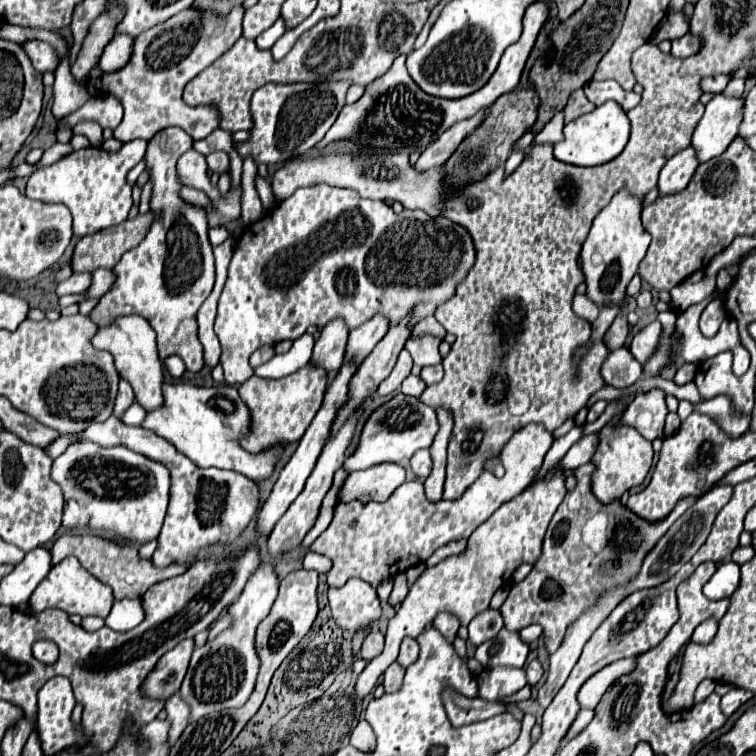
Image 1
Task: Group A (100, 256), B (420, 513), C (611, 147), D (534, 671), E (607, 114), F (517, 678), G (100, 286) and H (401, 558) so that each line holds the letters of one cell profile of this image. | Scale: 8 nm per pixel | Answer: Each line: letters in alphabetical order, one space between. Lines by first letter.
A
B H
C E
D
F
G

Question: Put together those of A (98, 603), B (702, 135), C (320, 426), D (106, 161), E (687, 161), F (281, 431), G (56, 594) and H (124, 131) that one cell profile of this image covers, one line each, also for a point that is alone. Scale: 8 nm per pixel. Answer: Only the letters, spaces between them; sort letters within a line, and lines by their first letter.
A G
B
C
D
E
F
H

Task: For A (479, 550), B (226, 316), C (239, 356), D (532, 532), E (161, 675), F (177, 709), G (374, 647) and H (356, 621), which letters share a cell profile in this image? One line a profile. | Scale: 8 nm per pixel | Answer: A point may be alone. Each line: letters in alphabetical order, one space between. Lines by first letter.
A D
B C
E
F
G
H

